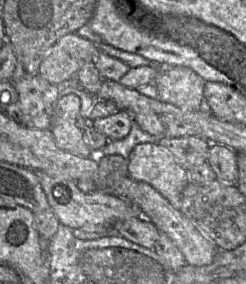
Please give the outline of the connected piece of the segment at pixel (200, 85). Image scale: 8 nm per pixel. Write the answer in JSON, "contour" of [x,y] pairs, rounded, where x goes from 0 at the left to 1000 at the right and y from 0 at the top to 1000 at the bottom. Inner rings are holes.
{"contour":[[[703,236],[667,257],[642,257],[622,292],[650,356],[760,387],[813,387],[837,285],[789,246]]]}

